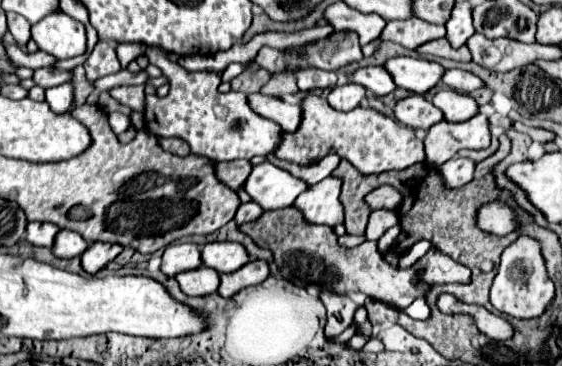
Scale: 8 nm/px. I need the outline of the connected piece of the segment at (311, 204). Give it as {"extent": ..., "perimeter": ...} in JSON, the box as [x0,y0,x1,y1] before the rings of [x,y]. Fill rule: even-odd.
{"extent":[295,177,344,227],"perimeter":[[[327,177],[317,183],[313,189],[301,193],[295,199],[295,207],[303,211],[309,223],[321,223],[334,227],[344,223],[344,209],[339,200],[341,193],[341,179]]]}

